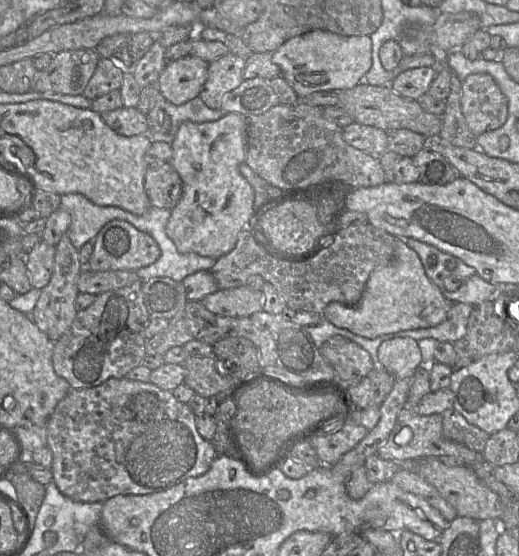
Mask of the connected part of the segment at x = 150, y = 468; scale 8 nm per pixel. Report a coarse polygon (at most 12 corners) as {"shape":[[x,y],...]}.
{"shape":[[151,382],[71,389],[47,421],[53,481],[104,502],[217,456]]}

